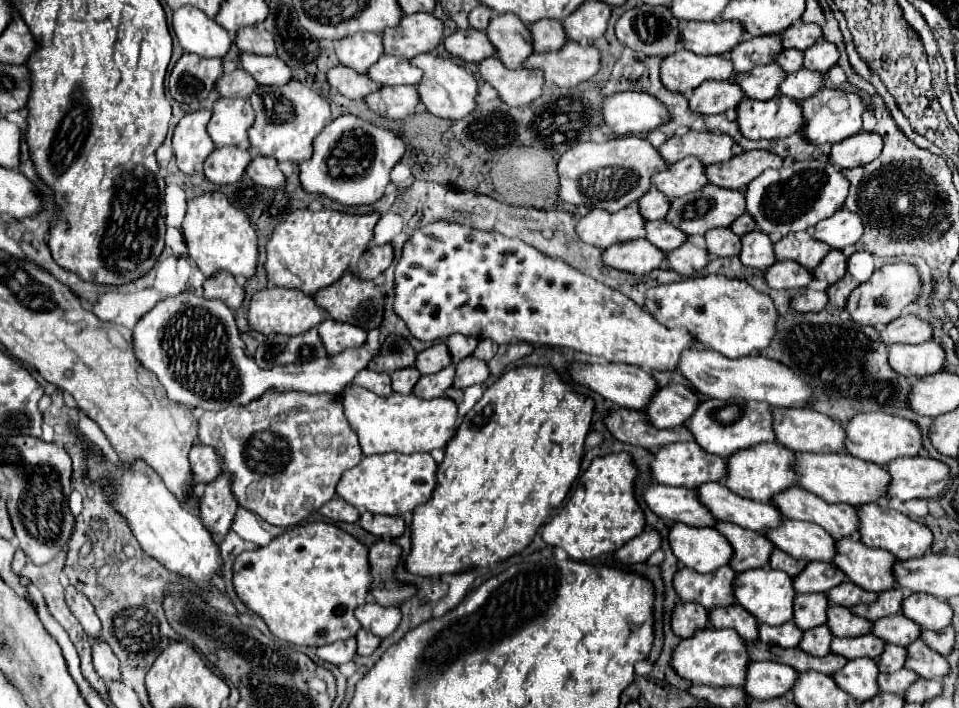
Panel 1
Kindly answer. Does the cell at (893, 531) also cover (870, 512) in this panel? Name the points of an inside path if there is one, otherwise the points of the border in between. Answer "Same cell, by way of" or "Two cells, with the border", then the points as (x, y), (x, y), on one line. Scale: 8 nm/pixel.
Same cell, by way of (895, 526)

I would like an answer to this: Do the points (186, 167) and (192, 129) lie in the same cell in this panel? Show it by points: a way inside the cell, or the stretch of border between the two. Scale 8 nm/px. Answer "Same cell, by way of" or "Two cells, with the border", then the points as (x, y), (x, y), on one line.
Same cell, by way of (186, 148)

